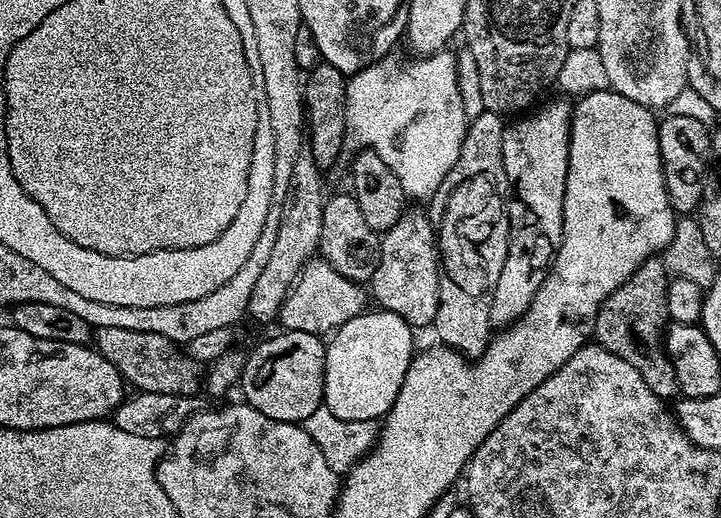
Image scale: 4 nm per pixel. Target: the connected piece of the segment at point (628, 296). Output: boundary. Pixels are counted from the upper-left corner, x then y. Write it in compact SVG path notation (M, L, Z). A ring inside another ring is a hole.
M663 259L642 262L629 280L622 282L618 290L602 301L594 321L595 343L610 350L610 354L618 354L618 358L630 362L630 366L642 374L642 382L646 382L646 386L650 386L650 390L654 390L654 394L665 402L671 401L680 391L674 366L664 348L664 333L670 323L666 310L669 279Z

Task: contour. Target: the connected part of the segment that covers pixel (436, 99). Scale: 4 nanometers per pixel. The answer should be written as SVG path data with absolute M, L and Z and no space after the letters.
M441 50L412 58L416 60L409 64L399 64L392 59L379 60L377 64L366 66L347 77L346 140L356 150L372 148L374 154L378 154L378 158L382 158L382 162L394 170L394 178L402 182L402 190L409 201L428 202L438 186L442 186L446 174L454 170L454 162L458 162L458 154L468 129L469 118L463 110L456 58L451 51Z

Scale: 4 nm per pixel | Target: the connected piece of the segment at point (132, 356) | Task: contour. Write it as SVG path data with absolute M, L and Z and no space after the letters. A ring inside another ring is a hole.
M102 326L95 329L94 347L96 351L123 374L133 389L154 394L174 394L194 396L202 388L202 364L188 356L184 350L173 344L164 334L150 334L144 328L126 326Z

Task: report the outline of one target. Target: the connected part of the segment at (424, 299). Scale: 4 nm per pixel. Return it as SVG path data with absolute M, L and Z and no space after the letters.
M412 210L405 211L404 216L398 218L398 222L394 222L394 226L390 226L390 230L380 236L380 261L378 262L378 266L374 270L374 274L370 281L370 287L372 287L372 292L370 288L371 299L373 296L373 298L377 300L376 304L379 305L381 309L398 314L399 318L404 319L413 329L420 330L420 328L426 327L427 324L429 327L429 325L435 321L436 315L438 314L438 302L440 301L440 269L441 266L438 259L438 236L434 231L433 221L431 224L431 222L420 212L412 212Z

